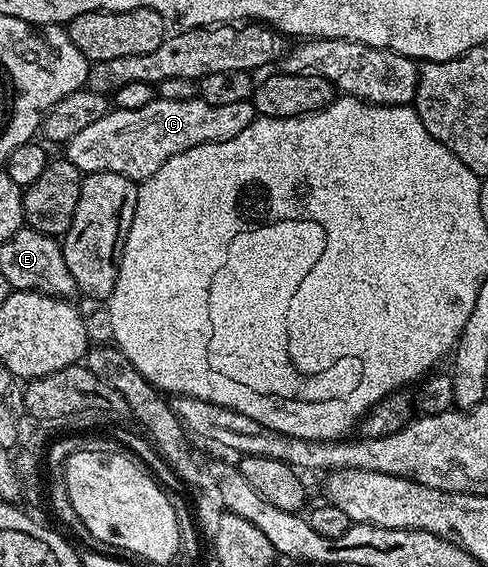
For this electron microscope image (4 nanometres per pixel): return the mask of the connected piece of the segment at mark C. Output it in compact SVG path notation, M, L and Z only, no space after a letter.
M155 98L139 110L110 110L92 126L79 130L75 138L64 145L64 159L70 160L83 174L110 172L123 174L128 180L140 182L151 178L167 158L191 150L191 146L227 142L235 134L243 134L255 118L252 100L231 102L227 106L211 106L206 100L167 102Z

